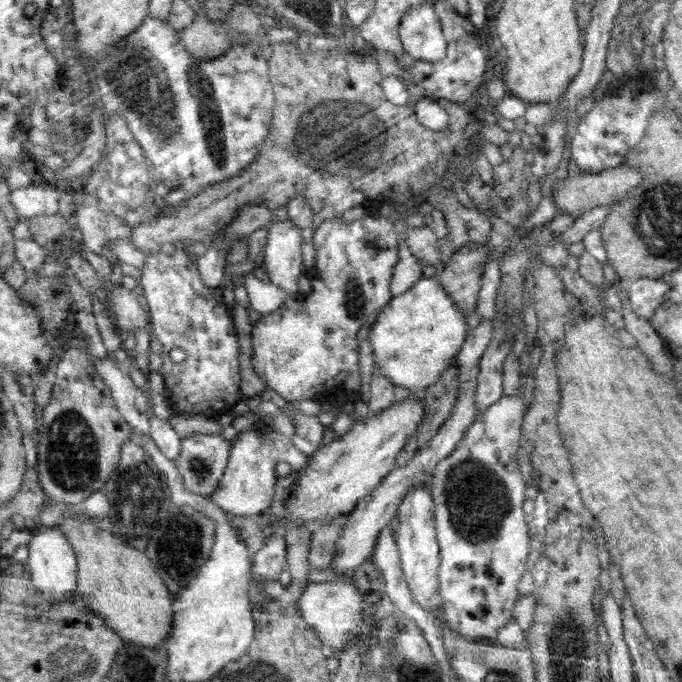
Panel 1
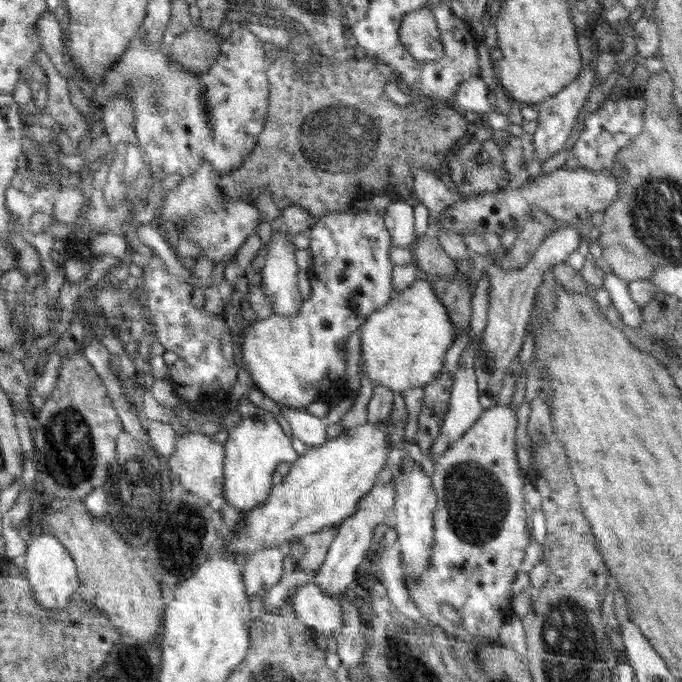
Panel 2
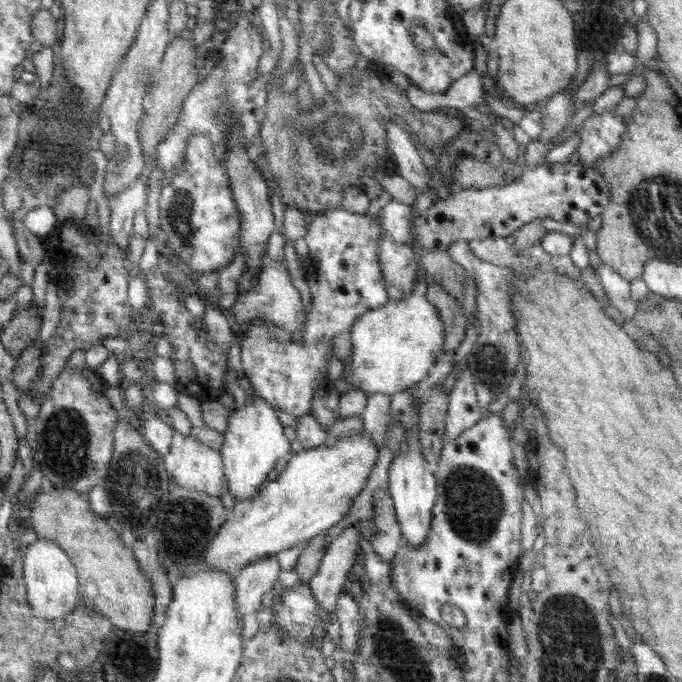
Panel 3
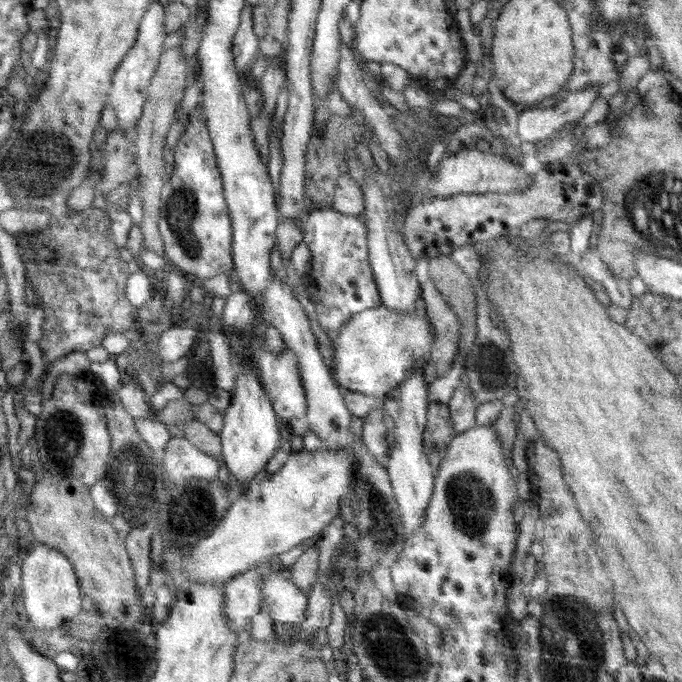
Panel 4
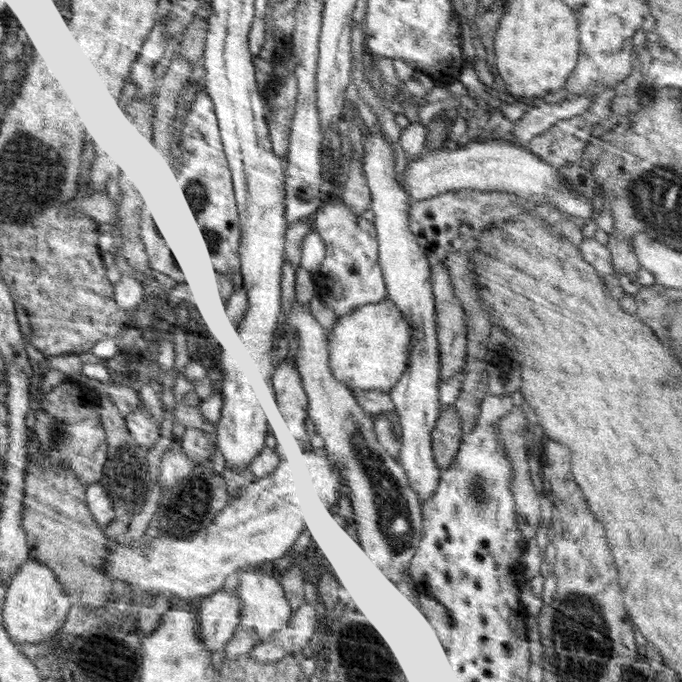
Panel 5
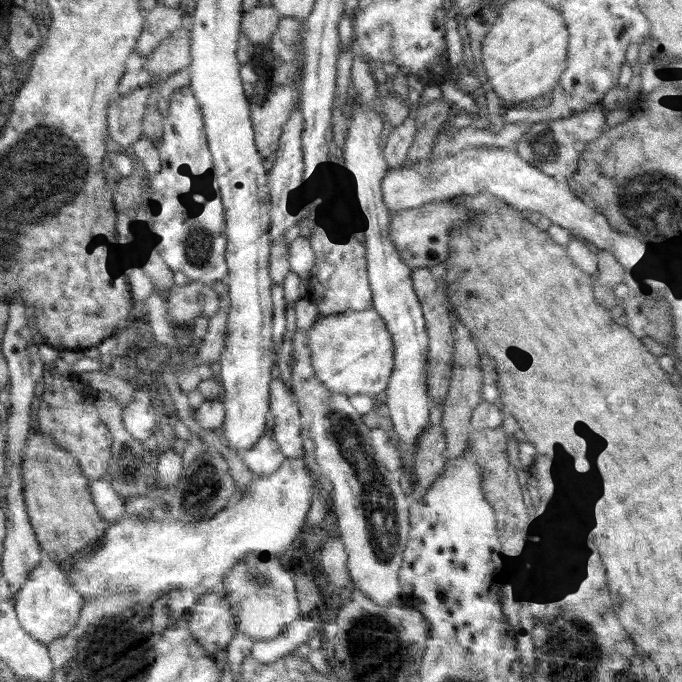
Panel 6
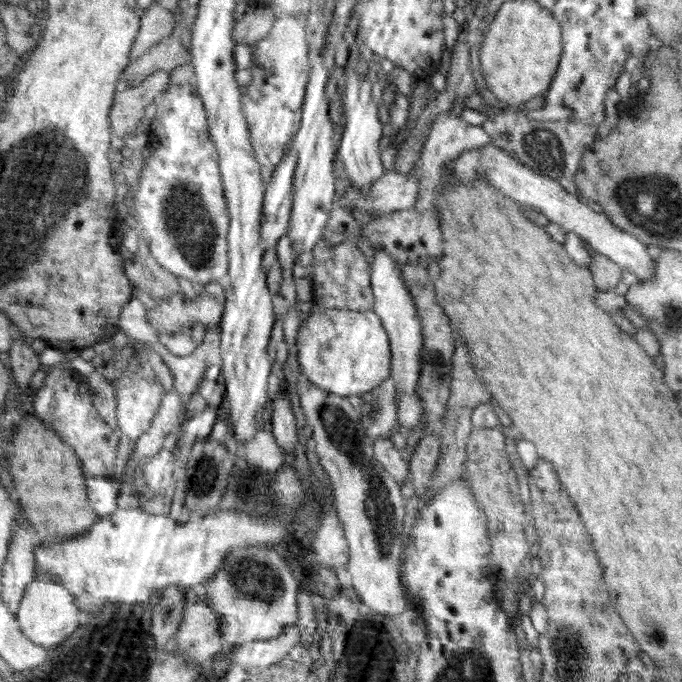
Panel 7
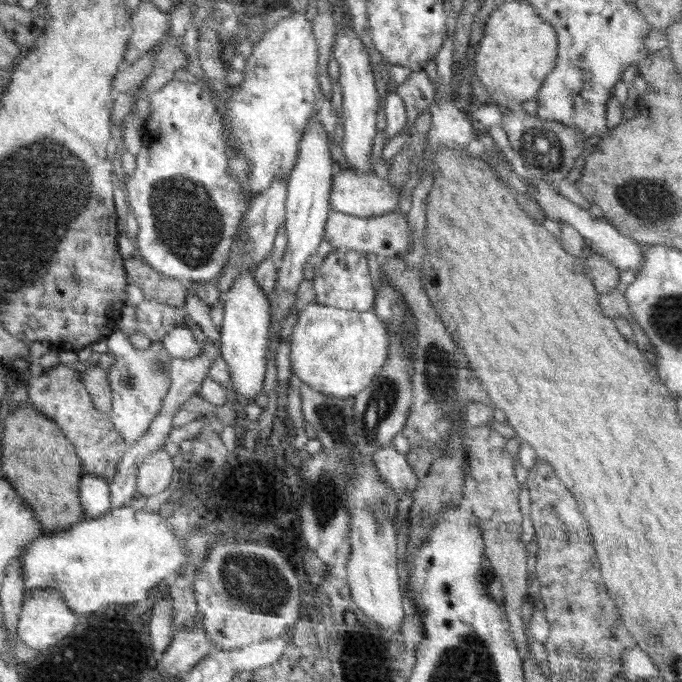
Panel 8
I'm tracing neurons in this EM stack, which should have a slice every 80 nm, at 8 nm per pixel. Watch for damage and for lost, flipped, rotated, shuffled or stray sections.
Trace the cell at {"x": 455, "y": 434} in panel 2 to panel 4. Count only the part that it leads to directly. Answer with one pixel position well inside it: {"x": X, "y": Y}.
{"x": 462, "y": 408}

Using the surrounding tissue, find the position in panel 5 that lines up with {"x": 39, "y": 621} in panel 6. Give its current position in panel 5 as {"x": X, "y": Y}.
{"x": 24, "y": 631}

